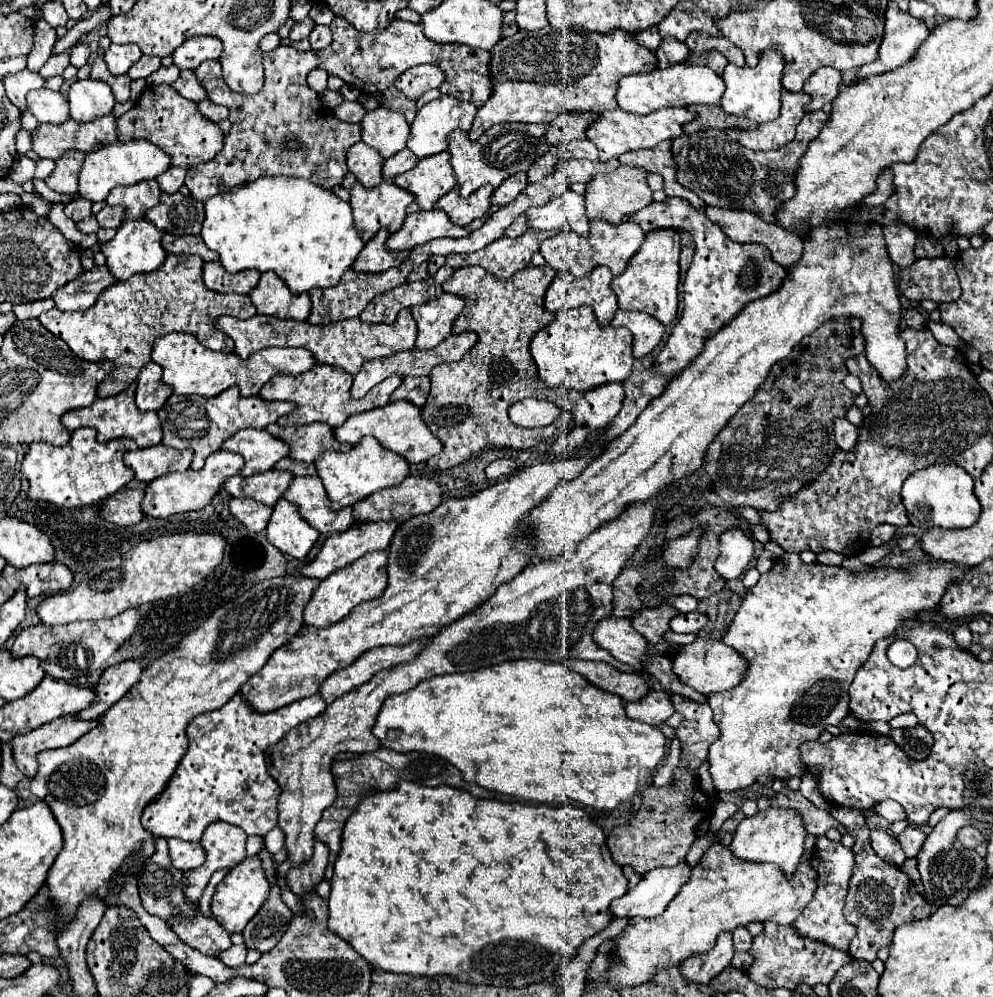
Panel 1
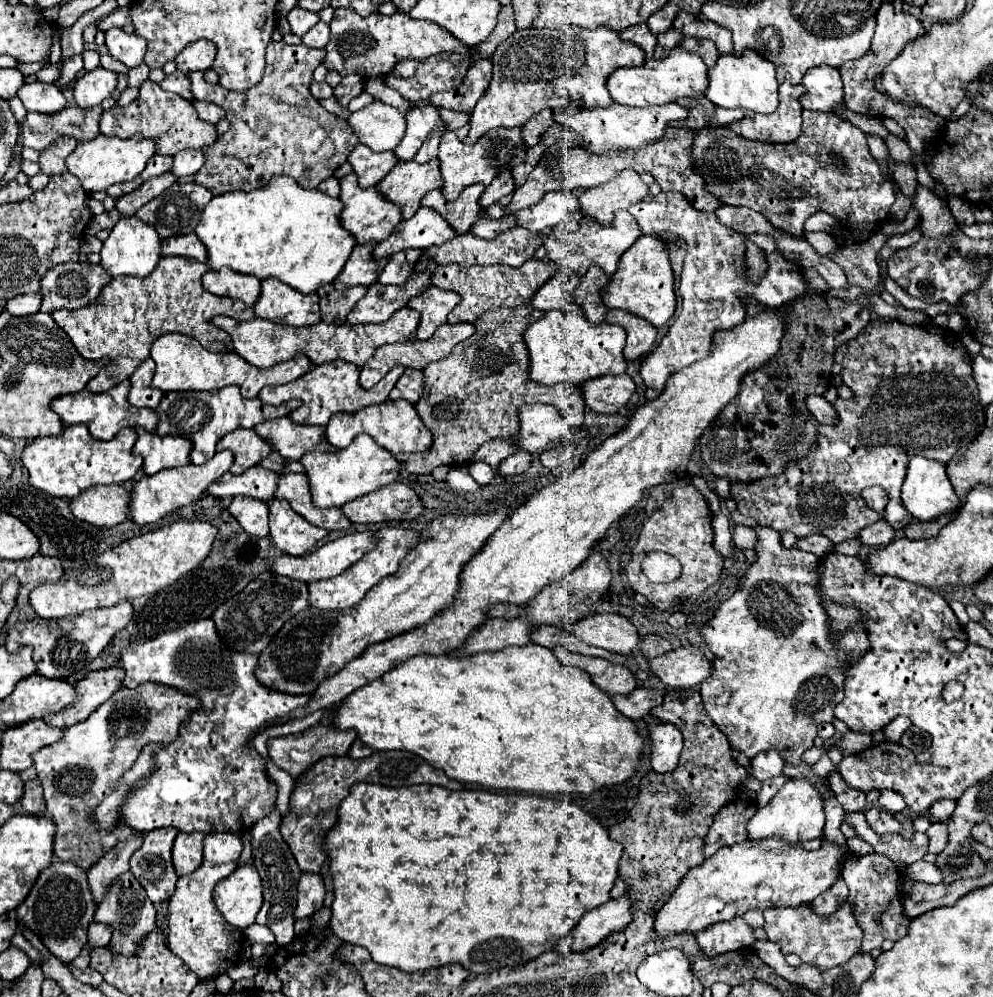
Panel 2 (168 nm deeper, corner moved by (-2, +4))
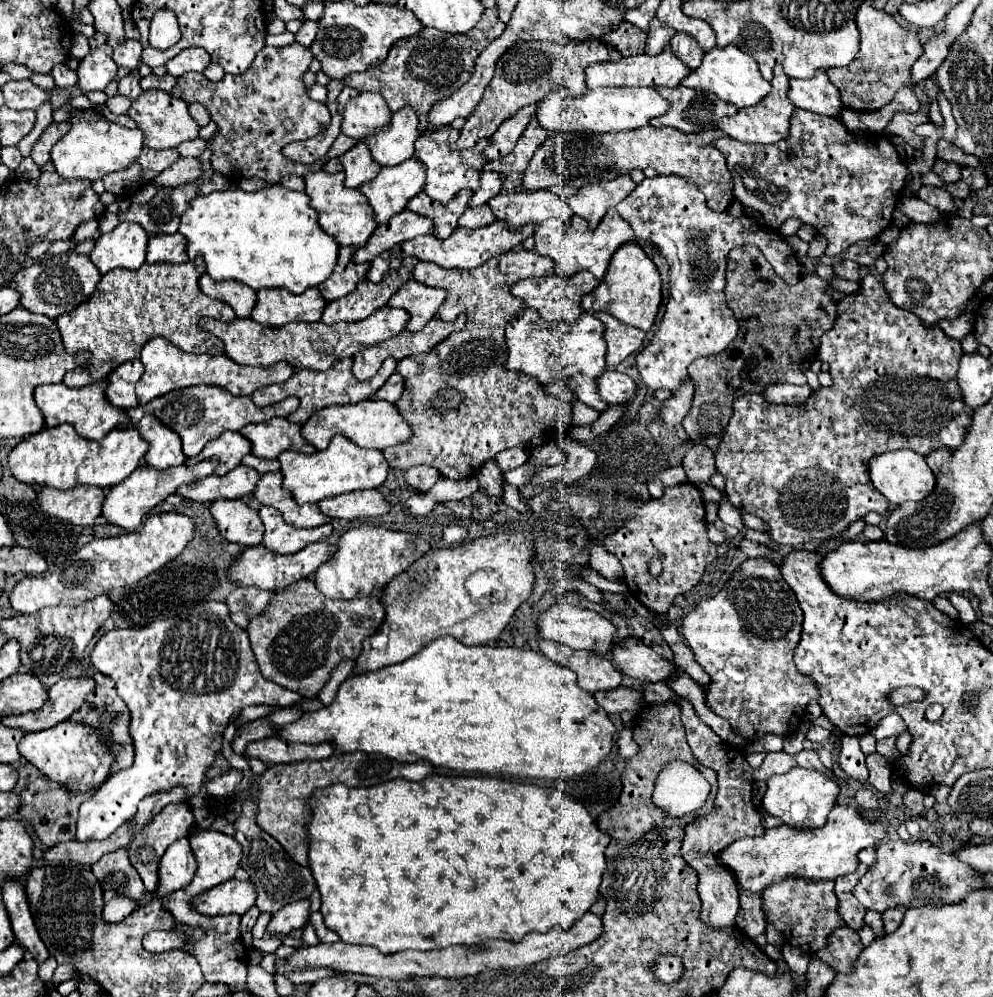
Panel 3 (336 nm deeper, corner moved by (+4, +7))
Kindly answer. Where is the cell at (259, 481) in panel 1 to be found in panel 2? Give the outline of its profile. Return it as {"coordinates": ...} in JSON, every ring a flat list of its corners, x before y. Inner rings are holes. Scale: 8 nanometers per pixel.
{"coordinates":[[250,467,242,475,232,475,224,473,220,479,216,479,206,493,216,495,220,499,226,497,236,497,236,495,248,495,260,501,272,501,274,491,278,489,278,479,280,475,276,471,264,469,264,467]]}

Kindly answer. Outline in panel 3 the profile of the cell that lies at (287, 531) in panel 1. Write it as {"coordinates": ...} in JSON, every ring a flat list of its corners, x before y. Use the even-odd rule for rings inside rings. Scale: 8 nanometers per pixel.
{"coordinates":[[262,506,258,514,264,524,262,544,274,554,294,554,312,542,326,540,334,530,332,524,322,524,316,528,306,528,306,530,288,526,284,518,280,518,280,514,272,510,270,506]]}

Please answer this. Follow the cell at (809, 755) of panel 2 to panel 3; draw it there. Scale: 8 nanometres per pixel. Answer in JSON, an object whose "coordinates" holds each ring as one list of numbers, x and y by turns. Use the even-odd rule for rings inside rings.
{"coordinates":[[680,698,678,706,682,710,682,724,686,728,686,738,688,738,688,744,692,748,694,758,702,766,716,770,718,786,720,786,712,812,708,812,706,816,694,818,686,826,686,836,684,836,684,844,682,844,682,858,696,870,698,880,700,880,700,884,698,884,698,894,702,898,700,918,714,928,734,926,736,924,734,918,738,914,738,882,736,882,734,874,730,872,730,868,726,868,718,860,718,854,726,846,730,846,734,840,764,834,764,828,760,826,758,810,752,804,752,784,756,780,768,780,774,774,788,772,790,768,796,766,796,760,794,760,794,756,790,756,786,752,774,752,774,754,766,754,760,768,752,768,746,762,744,752,736,750,734,746,728,746,708,724,704,724,696,716,692,702]]}

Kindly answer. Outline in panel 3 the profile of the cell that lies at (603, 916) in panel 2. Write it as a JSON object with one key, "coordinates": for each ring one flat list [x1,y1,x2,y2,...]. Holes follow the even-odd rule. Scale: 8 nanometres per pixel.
{"coordinates":[[588,912,578,922,572,924,572,928,552,928,548,932,530,932,520,942,508,942,508,940,490,940,480,946,480,950,470,946,452,946,444,950,432,950,432,952,418,952,418,950,404,950,396,954,382,954,374,946,352,946,346,942,336,944,318,944,318,946,302,946,294,950,288,958,276,960,276,974,286,972,300,972,300,970,312,970,312,968,330,968,340,972,354,972,354,974,368,974,374,978,390,978,390,980,410,980,410,978,466,978,476,976,486,970,498,970,498,968,522,968,536,962,542,962,552,956,568,954,584,944,594,942,602,936,602,918]]}

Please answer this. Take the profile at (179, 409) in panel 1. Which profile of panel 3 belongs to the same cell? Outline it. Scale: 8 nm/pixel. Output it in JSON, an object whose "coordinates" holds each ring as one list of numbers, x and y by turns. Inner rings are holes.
{"coordinates":[[200,384,192,388,180,388,174,392,168,392,166,396,160,396,152,400,148,406,136,406,126,410,126,416,130,418,132,424,136,424,142,414,154,414,160,418,164,426,174,430,182,438,184,454,198,456,204,448,206,442,218,438,224,430,242,430,250,422,266,422,274,416,288,416,298,408,298,398,286,398,282,402,276,402,268,408,258,408,250,396,232,396,228,390,220,386,210,386,210,384]]}

